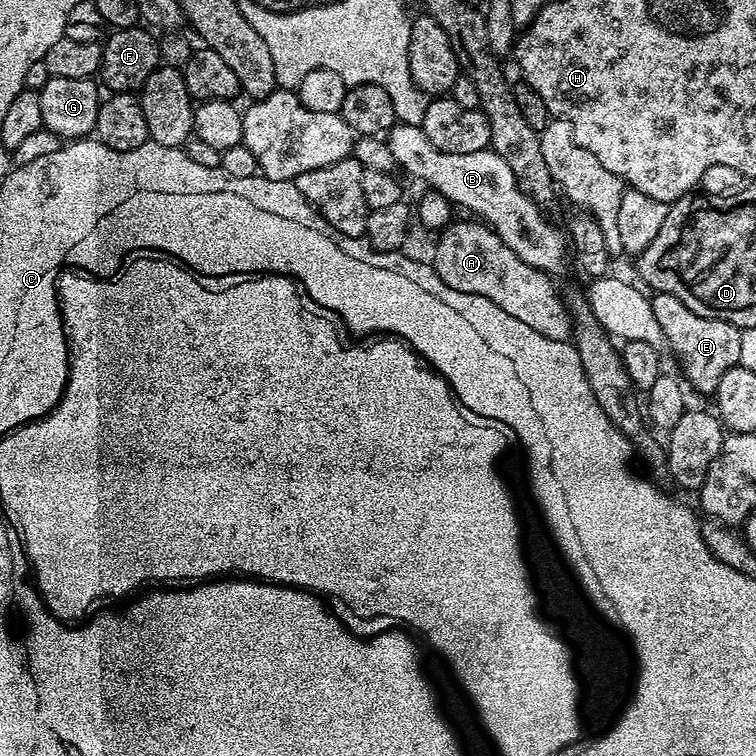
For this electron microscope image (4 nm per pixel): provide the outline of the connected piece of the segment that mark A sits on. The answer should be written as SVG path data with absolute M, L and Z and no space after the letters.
M476 218L457 219L439 233L436 245L432 248L430 263L432 269L450 286L466 294L478 294L490 298L494 306L502 306L510 318L526 322L538 334L555 340L568 340L574 332L574 321L570 315L569 305L556 296L557 281L548 273L522 262L502 238L493 232L489 225Z

